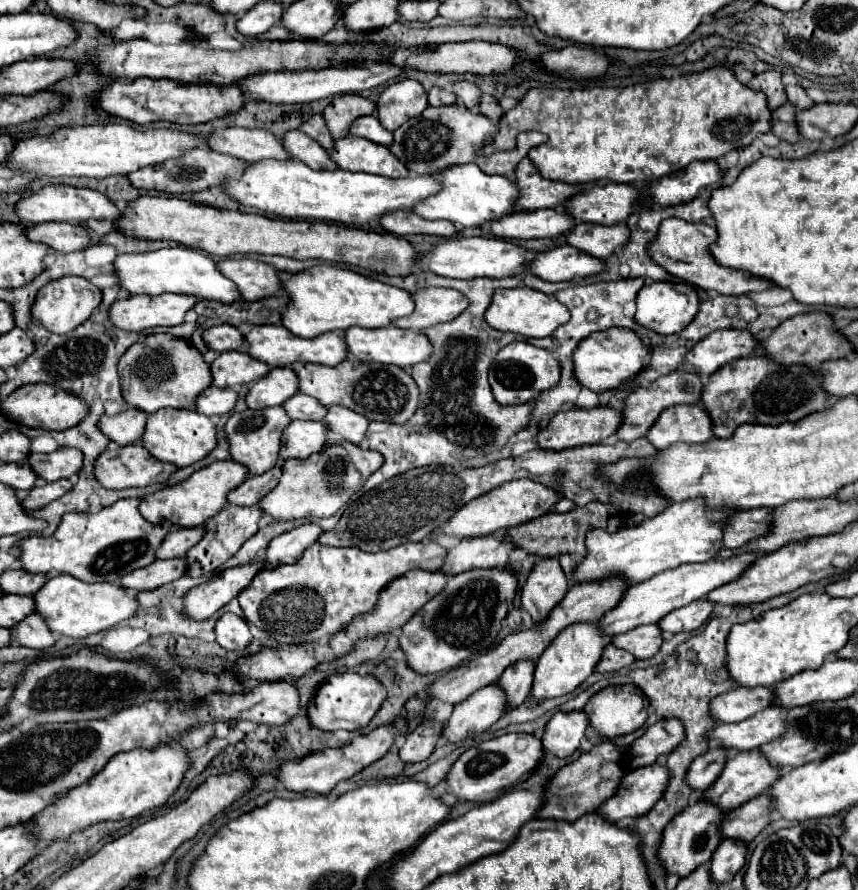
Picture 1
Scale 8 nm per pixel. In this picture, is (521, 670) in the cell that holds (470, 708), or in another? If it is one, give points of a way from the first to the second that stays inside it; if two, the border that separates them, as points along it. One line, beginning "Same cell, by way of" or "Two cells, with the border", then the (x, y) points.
Two cells, with the border (498, 682), (498, 684), (501, 686), (501, 689), (504, 689), (505, 693), (507, 694), (510, 708)

